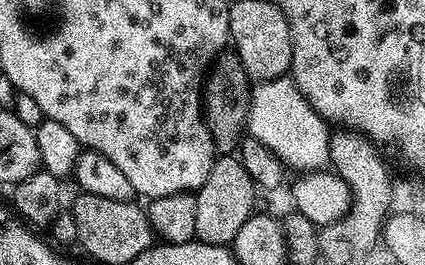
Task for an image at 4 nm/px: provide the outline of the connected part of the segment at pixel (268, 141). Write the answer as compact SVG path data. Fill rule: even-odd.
M292 78L263 79L253 87L247 131L277 156L286 168L294 167L294 172L320 171L330 166L330 124L309 104Z

